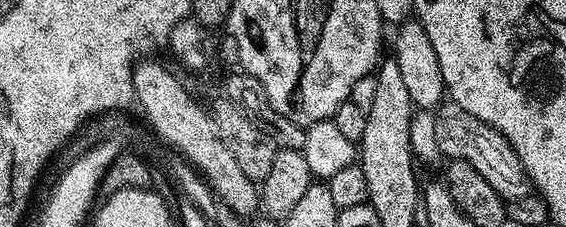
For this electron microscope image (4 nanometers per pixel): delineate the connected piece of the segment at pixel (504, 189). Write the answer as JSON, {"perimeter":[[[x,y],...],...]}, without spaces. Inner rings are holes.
{"perimeter":[[[443,103],[434,113],[436,119],[436,143],[439,154],[450,161],[472,163],[485,181],[492,186],[492,191],[500,195],[503,201],[520,200],[532,192],[530,176],[524,171],[524,163],[516,155],[512,143],[500,135],[488,123],[476,119],[476,115],[468,115],[464,107],[453,103]]]}

